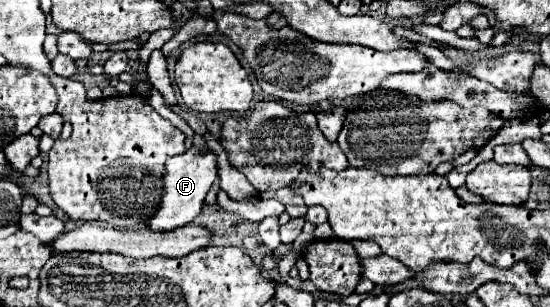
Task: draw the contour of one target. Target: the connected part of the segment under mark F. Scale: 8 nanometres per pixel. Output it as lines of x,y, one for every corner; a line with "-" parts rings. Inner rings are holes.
192,146
190,150
168,158
166,174
164,174
164,196
160,200
158,212
148,222
148,228
154,232
168,232
184,224
190,224
200,214
204,198
216,178
218,178
218,162
212,150
202,152
202,150
196,150
196,146

